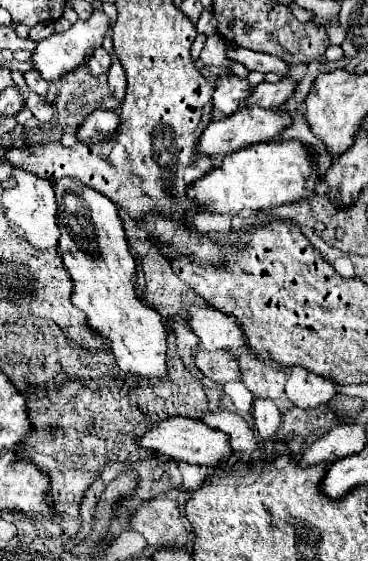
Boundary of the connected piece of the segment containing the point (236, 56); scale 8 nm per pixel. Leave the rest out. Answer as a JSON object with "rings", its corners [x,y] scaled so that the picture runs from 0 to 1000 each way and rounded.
{"rings":[[[625,78],[614,86],[614,100],[630,111],[663,114],[679,128],[685,125],[701,125],[701,128],[750,128],[761,135],[777,135],[777,128],[783,128],[783,114],[772,114],[761,103],[728,100],[728,96],[712,96],[712,93],[690,93],[690,89],[668,89],[668,86],[652,86],[652,82],[630,82]]]}

